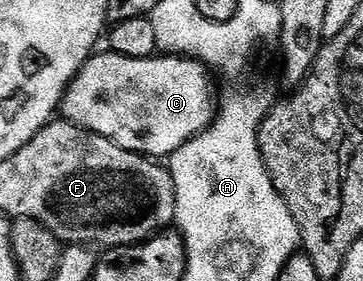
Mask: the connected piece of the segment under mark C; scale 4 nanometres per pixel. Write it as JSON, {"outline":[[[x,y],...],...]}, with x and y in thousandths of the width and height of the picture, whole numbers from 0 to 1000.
{"outline":[[[289,178],[281,199],[248,199],[193,299],[163,388],[165,409],[229,463],[317,505],[339,534],[380,541],[402,562],[474,555],[587,438],[592,356],[587,370],[587,285],[576,274],[579,246],[556,217],[485,192],[463,196],[435,192],[408,214],[372,214],[331,199],[325,185]]]}

